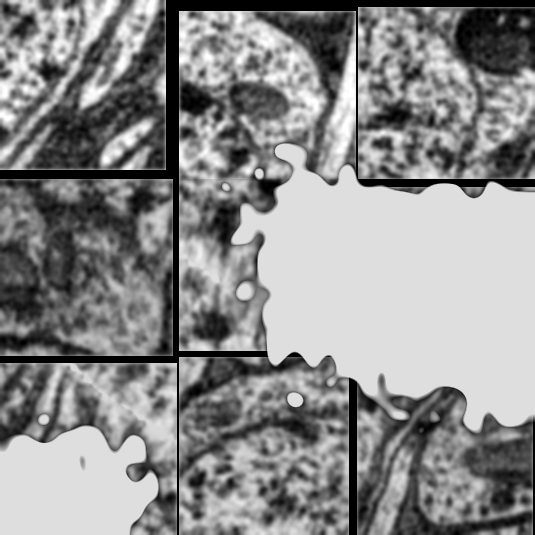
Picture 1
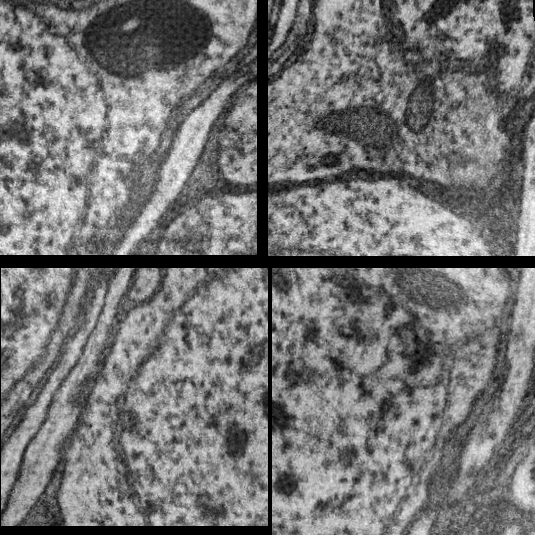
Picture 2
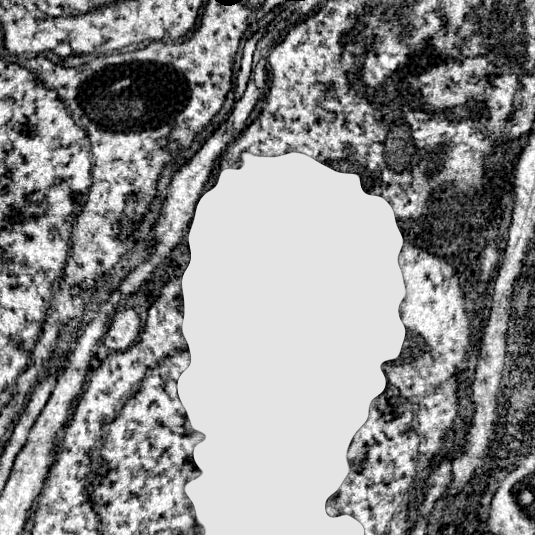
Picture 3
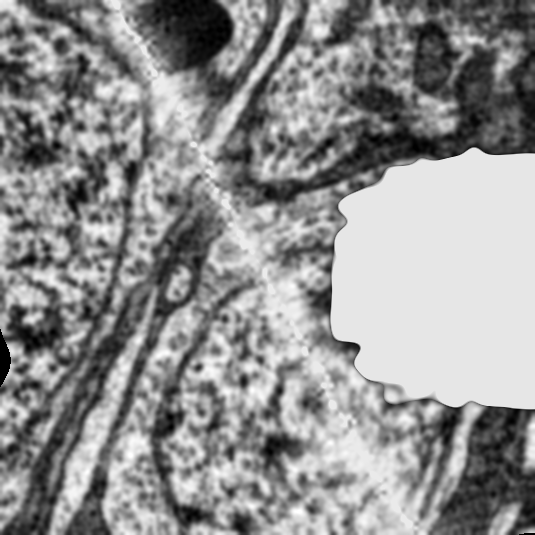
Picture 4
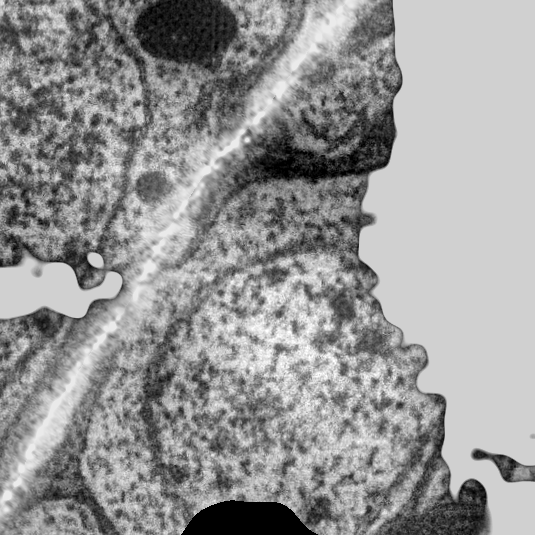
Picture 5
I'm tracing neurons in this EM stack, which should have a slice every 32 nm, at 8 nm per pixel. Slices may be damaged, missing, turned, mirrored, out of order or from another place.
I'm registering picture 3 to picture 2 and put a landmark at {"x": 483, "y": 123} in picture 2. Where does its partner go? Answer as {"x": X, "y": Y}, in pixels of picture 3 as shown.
{"x": 470, "y": 164}

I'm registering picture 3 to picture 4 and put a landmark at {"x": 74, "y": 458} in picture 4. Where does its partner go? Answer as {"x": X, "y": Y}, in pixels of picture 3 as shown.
{"x": 2, "y": 506}

